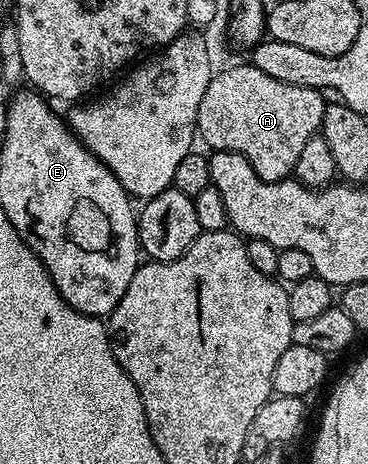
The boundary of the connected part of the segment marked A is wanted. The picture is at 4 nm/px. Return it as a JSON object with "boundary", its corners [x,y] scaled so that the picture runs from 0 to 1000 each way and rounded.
{"boundary":[[[677,136],[636,140],[606,157],[584,155],[565,179],[565,196],[554,196],[554,213],[543,213],[538,241],[535,293],[571,310],[573,323],[606,321],[663,334],[674,351],[720,390],[772,390],[796,375],[804,343],[815,343],[815,325],[826,308],[848,300],[875,276],[889,211],[859,192],[804,188],[783,179],[761,179],[761,170],[739,170],[739,162],[717,162],[696,142]]]}

